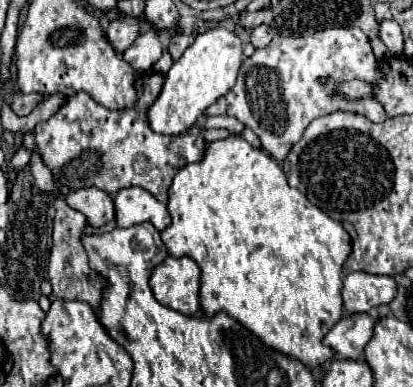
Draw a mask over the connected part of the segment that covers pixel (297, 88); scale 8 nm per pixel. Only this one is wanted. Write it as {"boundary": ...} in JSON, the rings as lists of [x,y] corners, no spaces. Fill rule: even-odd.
{"boundary":[[[327,28],[299,38],[277,34],[267,48],[255,50],[251,58],[243,60],[237,84],[211,104],[205,110],[205,116],[227,114],[237,118],[259,136],[263,150],[267,150],[277,162],[285,160],[293,144],[301,140],[305,128],[319,116],[327,116],[331,112],[355,112],[367,116],[371,122],[383,122],[387,118],[377,100],[367,98],[349,102],[343,96],[335,96],[329,88],[319,84],[321,76],[329,76],[333,82],[351,78],[375,82],[379,72],[369,38],[359,28]]]}

